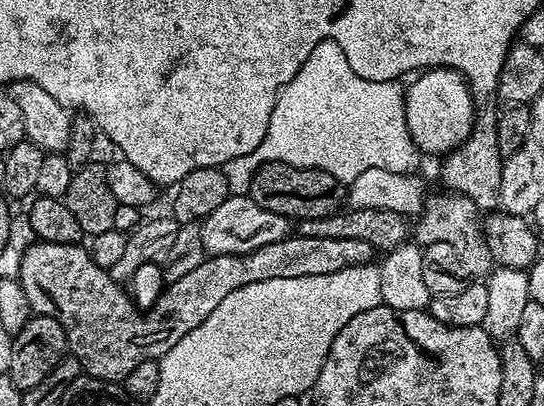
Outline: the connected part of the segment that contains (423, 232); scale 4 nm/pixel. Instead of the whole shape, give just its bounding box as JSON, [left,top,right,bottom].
[412,193,494,278]

